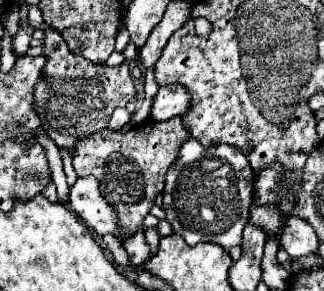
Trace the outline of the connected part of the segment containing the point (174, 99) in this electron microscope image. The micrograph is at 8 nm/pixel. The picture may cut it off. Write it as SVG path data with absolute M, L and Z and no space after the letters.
M180 85L160 87L150 109L150 119L154 121L166 121L170 117L176 117L188 109L188 91Z

